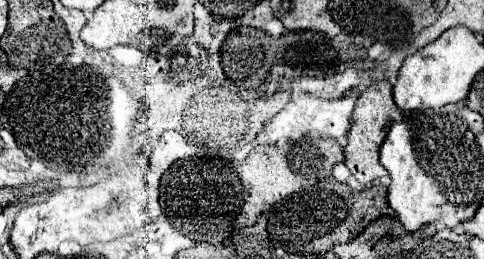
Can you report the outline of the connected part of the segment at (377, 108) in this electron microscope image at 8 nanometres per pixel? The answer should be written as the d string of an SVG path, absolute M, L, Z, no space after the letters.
M386 96L386 98L378 98L378 100L372 100L372 104L356 104L354 108L354 114L352 114L352 128L348 132L348 144L344 148L344 164L350 168L352 176L360 182L360 184L372 184L374 180L386 176L386 168L380 164L380 146L390 130L390 124L394 120L402 120L404 114L402 110L394 104L392 96Z

